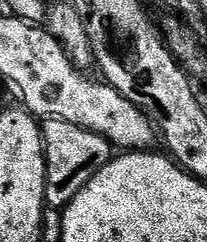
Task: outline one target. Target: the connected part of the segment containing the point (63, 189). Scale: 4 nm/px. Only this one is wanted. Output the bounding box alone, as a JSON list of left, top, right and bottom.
[40,119,112,209]

